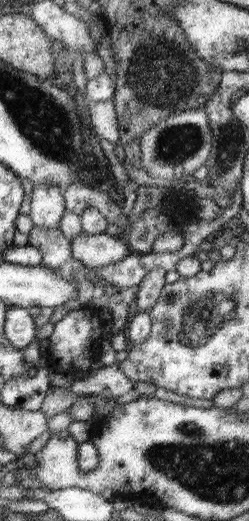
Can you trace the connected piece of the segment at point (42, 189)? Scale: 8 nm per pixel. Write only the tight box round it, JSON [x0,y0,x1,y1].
[29,184,66,228]

